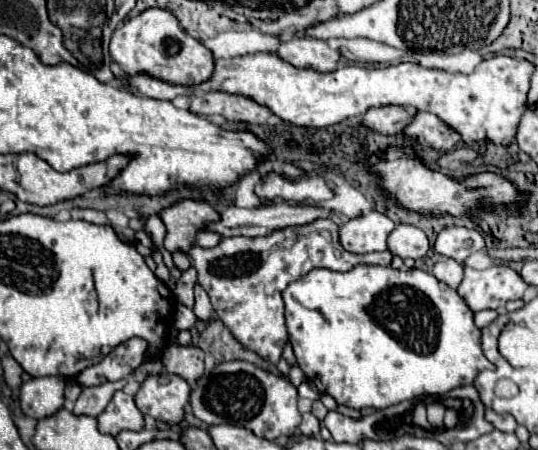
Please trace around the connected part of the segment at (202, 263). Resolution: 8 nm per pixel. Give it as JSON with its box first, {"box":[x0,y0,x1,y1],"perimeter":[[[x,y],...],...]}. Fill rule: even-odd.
{"box":[189,219,391,363],"perimeter":[[[317,219],[307,227],[287,227],[269,237],[227,237],[217,247],[191,247],[189,257],[199,275],[199,285],[207,291],[217,317],[233,333],[233,337],[249,351],[269,363],[281,359],[289,333],[283,319],[283,289],[307,275],[311,269],[325,267],[333,271],[351,271],[355,265],[391,265],[391,253],[355,255],[343,251],[337,239],[333,219]],[[327,233],[327,235],[325,235]],[[289,241],[289,247],[283,243]]]}

